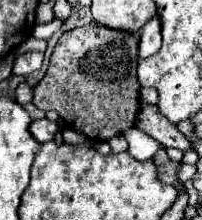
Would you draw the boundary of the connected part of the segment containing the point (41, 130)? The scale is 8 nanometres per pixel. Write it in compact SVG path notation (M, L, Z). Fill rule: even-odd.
M44 118L44 120L34 120L28 130L30 130L30 134L32 134L38 142L48 142L48 140L52 140L54 134L56 134L56 122L46 120L46 118Z

